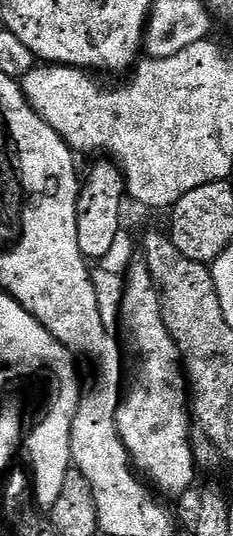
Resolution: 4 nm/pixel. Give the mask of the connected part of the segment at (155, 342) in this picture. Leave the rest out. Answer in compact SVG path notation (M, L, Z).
M142 259L133 260L128 268L124 281L124 298L121 303L119 324L128 332L128 337L132 340L132 349L140 353L140 358L136 361L132 382L129 385L127 382L123 390L120 406L116 412L118 435L126 447L128 457L136 472L146 477L148 473L147 480L154 486L155 492L165 498L180 497L195 483L196 473L198 474L198 466L192 454L194 421L190 416L190 389L186 384L186 370L182 364L176 341L170 335L162 319L160 291L150 275L148 264Z

